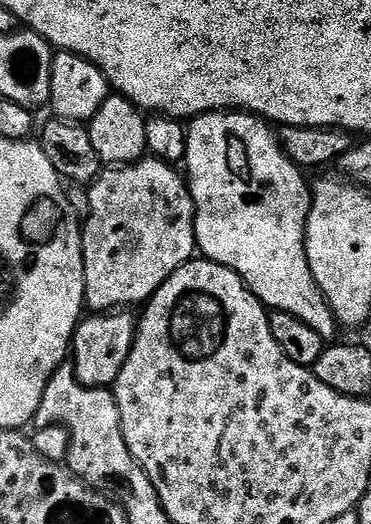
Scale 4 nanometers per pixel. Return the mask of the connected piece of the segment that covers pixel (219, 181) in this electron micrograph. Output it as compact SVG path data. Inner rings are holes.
M214 110L210 114L199 114L199 116L187 123L186 129L188 131L188 143L186 144L186 156L184 157L182 166L186 171L188 191L192 193L192 199L196 205L196 244L199 253L207 261L217 262L234 271L244 281L244 285L247 286L248 291L259 302L263 302L269 311L275 312L281 310L287 314L298 316L298 320L302 320L302 324L310 324L310 328L314 328L314 332L318 332L318 336L322 336L325 340L335 339L337 337L337 335L335 336L336 330L338 331L336 317L332 309L328 307L327 302L324 301L324 296L321 294L318 284L310 272L310 264L306 256L304 233L306 232L306 224L308 223L308 213L312 207L310 182L309 179L304 179L306 177L305 171L301 167L295 166L288 158L288 153L280 145L277 131L265 119L257 118L255 114L241 112L239 110Z

